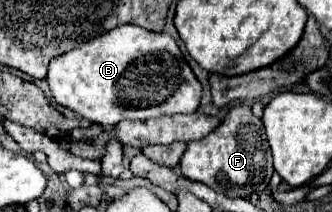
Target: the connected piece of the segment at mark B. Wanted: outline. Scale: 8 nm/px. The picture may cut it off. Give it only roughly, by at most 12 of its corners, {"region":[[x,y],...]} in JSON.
{"region":[[120,25],[50,61],[58,105],[102,127],[194,113],[168,33]]}

